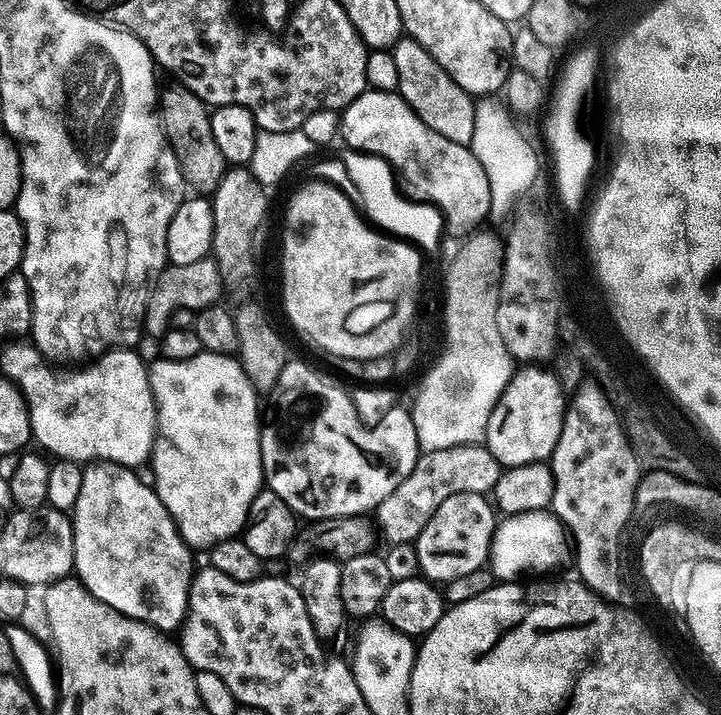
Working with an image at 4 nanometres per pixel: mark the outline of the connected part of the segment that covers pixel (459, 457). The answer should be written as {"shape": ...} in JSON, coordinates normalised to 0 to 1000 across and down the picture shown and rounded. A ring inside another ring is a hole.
{"shape":[[[670,620],[624,624],[619,629],[601,632],[584,631],[574,657],[552,674],[552,681],[541,697],[535,697],[519,713],[519,733],[544,761],[570,762],[585,747],[591,730],[624,697],[624,691],[673,691],[681,690],[682,681],[691,674],[696,652],[680,635]],[[521,722],[521,724],[520,724]]]}

